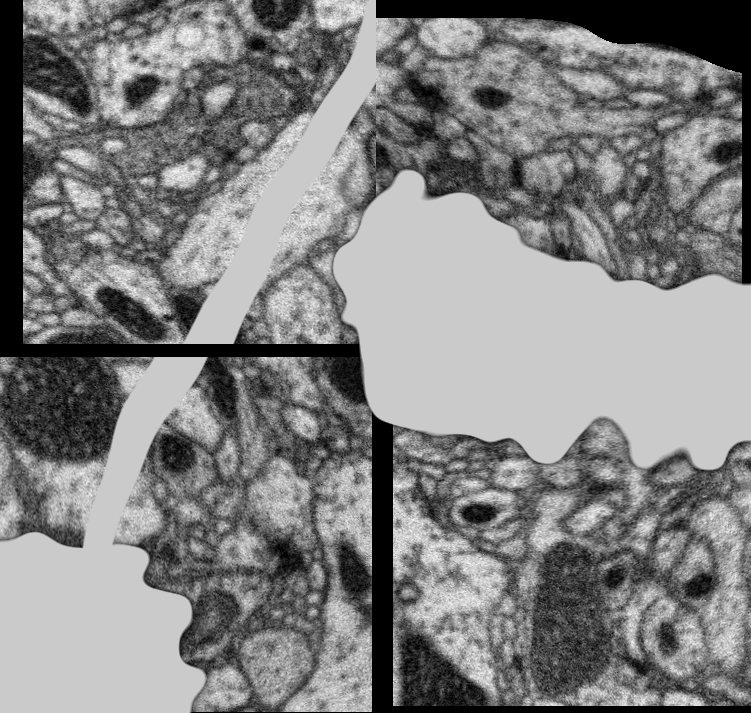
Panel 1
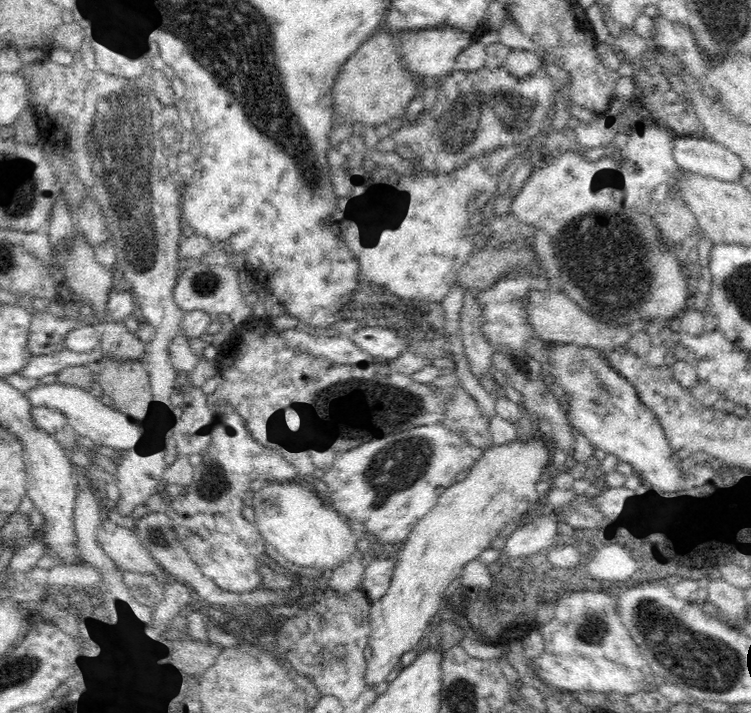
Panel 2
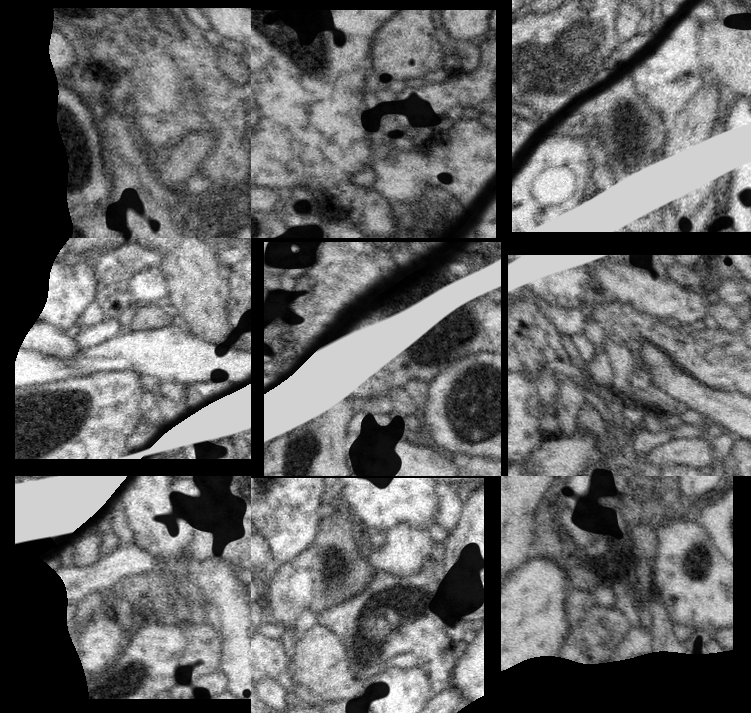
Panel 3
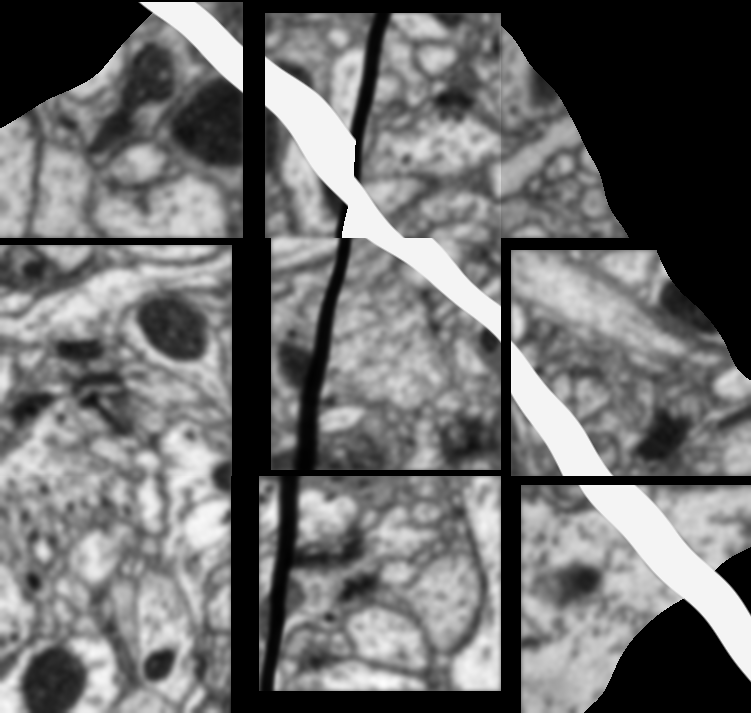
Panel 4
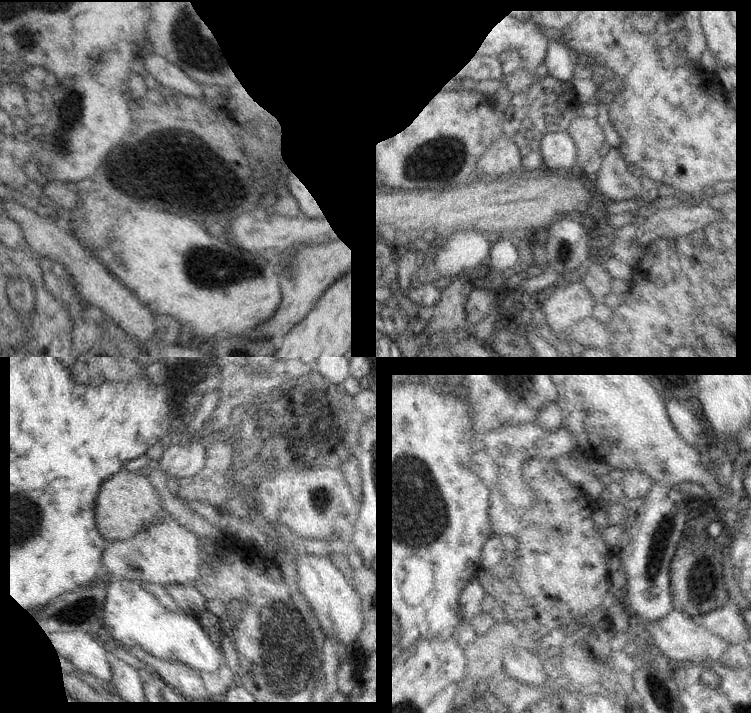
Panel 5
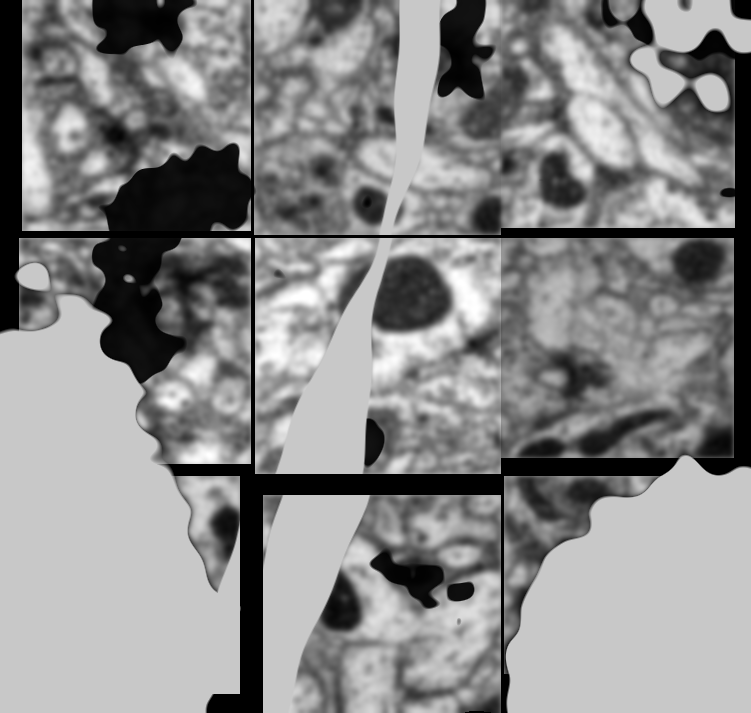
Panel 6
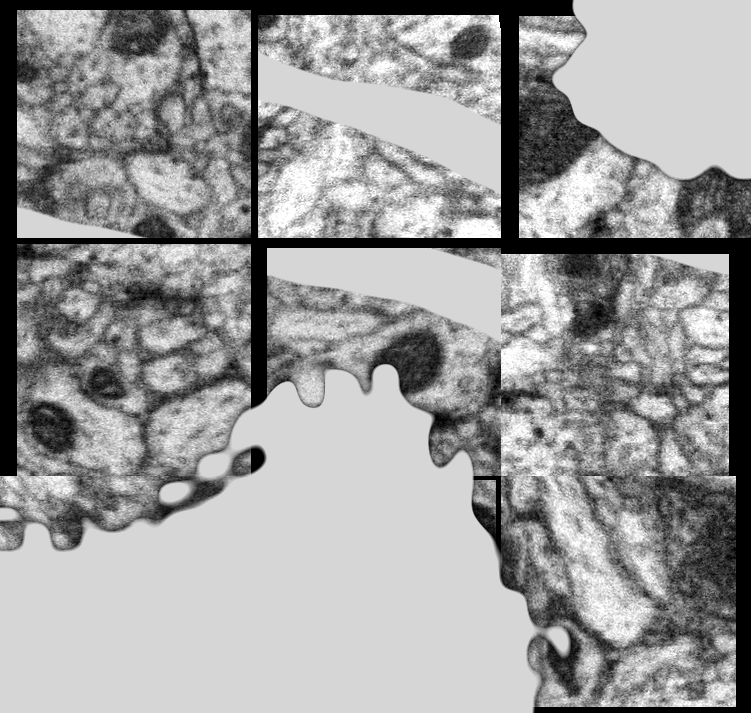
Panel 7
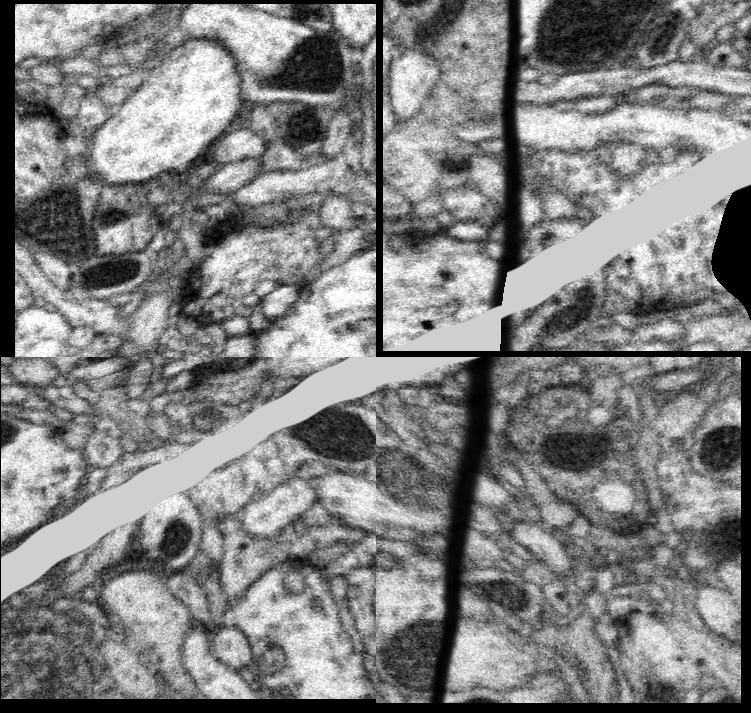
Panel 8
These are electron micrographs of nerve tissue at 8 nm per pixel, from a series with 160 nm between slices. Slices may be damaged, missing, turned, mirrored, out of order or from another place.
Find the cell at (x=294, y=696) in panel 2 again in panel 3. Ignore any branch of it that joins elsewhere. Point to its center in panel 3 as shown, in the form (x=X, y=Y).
(x=320, y=660)

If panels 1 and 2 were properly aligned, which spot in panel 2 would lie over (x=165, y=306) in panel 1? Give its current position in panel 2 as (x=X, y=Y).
(x=559, y=384)

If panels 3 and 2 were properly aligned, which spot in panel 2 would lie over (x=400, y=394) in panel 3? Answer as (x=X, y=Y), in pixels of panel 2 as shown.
(x=309, y=468)

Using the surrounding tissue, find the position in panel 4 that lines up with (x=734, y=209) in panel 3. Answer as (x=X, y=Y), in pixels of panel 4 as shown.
(x=97, y=652)

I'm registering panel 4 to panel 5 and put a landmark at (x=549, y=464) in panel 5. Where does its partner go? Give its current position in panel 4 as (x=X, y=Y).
(x=119, y=368)

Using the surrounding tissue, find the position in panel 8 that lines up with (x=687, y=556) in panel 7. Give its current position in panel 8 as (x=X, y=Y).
(x=74, y=671)

